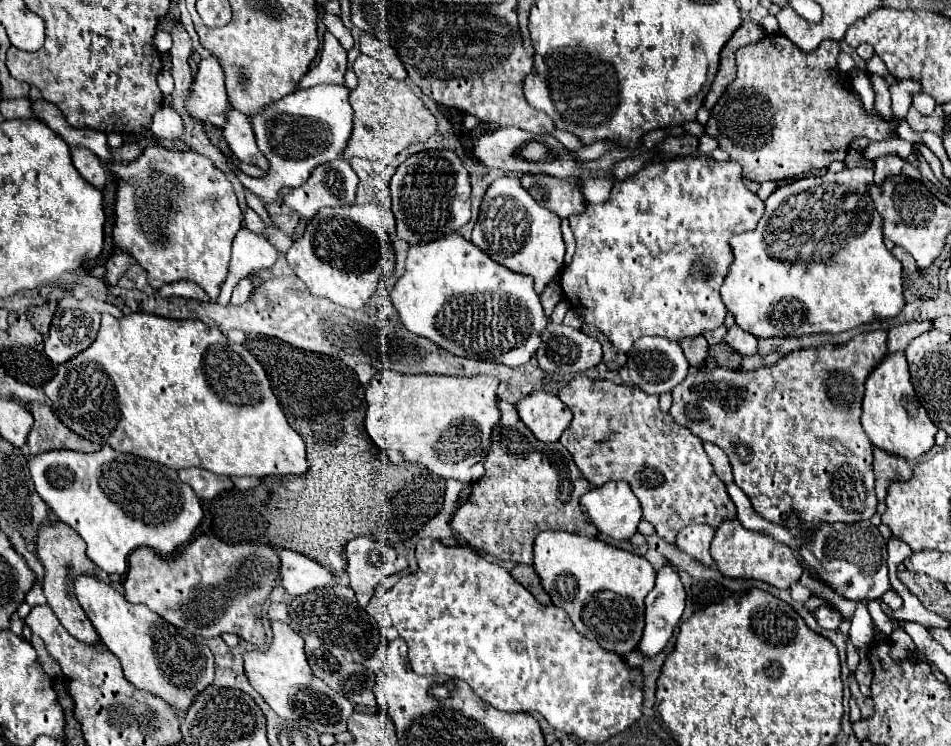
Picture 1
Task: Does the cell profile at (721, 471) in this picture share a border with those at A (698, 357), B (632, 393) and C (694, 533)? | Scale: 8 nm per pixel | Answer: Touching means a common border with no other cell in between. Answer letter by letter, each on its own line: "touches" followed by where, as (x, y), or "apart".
A: apart
B: touches (711, 466)
C: apart

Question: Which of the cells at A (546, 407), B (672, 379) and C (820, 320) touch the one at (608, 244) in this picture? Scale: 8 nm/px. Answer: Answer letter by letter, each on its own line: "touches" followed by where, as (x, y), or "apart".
A: apart
B: touches (652, 336)
C: touches (733, 256)

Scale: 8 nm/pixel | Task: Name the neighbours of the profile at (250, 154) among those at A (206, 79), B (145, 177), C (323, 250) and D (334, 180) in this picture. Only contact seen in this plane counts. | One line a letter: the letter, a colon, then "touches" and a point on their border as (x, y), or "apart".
A: touches (228, 118)
B: apart
C: apart
D: apart

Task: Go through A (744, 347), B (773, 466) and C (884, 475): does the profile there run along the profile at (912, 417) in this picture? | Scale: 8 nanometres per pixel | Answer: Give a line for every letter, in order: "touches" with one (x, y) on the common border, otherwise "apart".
A: apart
B: touches (861, 402)
C: touches (890, 452)

